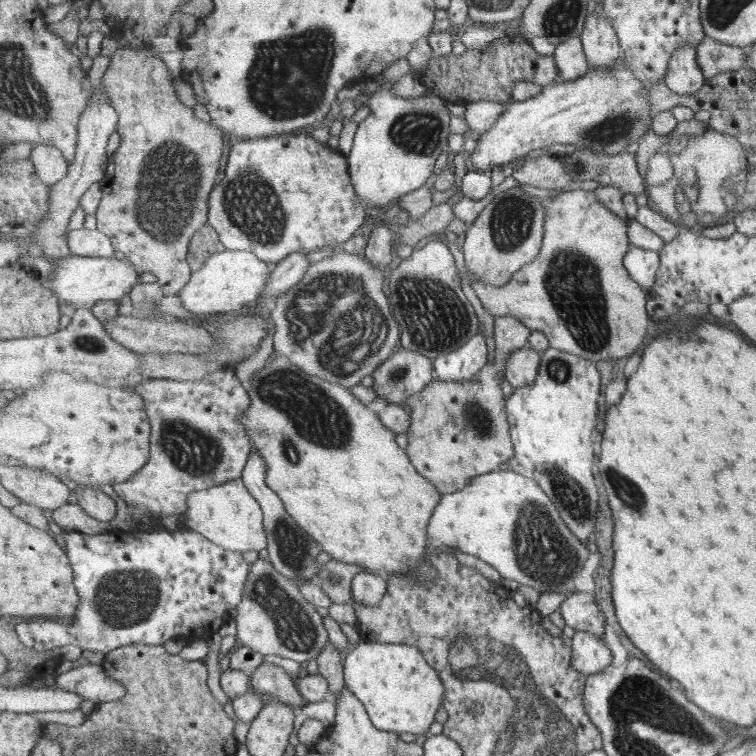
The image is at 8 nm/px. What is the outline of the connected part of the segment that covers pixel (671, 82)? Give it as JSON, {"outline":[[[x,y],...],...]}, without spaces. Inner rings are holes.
{"outline":[[[688,45],[678,49],[672,55],[662,81],[671,93],[683,96],[683,94],[693,94],[702,88],[704,79],[695,57],[695,48]]]}

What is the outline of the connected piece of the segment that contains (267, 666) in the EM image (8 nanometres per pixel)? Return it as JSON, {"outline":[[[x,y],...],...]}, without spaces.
{"outline":[[[264,662],[253,672],[251,678],[255,691],[266,698],[279,700],[294,709],[301,708],[308,702],[298,686],[293,684],[292,676],[281,666]]]}

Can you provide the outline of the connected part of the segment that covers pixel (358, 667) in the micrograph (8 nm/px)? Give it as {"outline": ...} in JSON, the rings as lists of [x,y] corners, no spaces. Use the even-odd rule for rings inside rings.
{"outline":[[[359,640],[353,647],[344,659],[346,686],[364,703],[373,724],[387,732],[430,734],[435,714],[444,706],[445,684],[421,650],[368,640]]]}

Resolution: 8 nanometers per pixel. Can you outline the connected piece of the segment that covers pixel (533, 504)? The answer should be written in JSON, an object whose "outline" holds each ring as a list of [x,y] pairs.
{"outline":[[[513,470],[493,471],[477,476],[460,492],[444,495],[436,507],[429,527],[429,538],[439,540],[444,549],[465,553],[496,569],[501,577],[515,580],[539,592],[573,594],[575,576],[583,570],[589,550],[567,526],[550,495],[533,478]]]}

